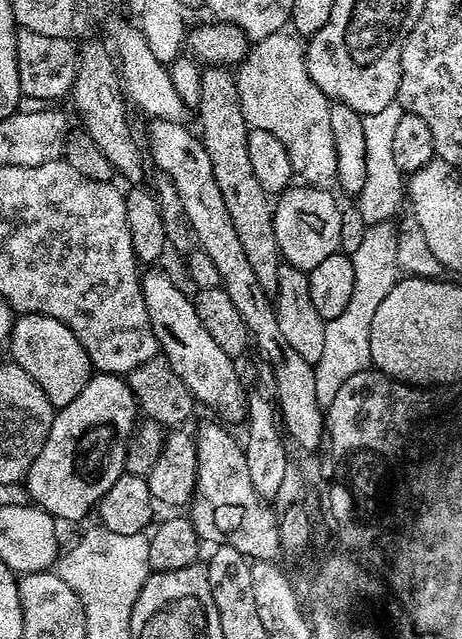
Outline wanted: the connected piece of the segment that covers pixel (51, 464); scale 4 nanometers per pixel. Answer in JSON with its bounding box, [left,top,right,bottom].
[25,373,137,521]

